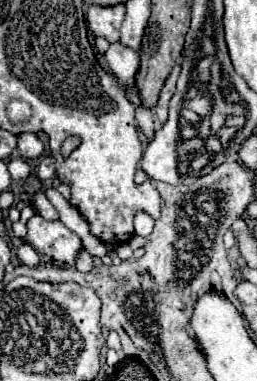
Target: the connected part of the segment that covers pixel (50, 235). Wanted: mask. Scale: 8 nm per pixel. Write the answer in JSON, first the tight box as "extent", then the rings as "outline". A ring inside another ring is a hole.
{"extent":[26,213,82,266],"outline":[[[37,213],[28,220],[26,242],[30,242],[38,252],[64,262],[66,266],[74,266],[76,254],[82,248],[80,238],[70,232],[62,222],[41,220]]]}

